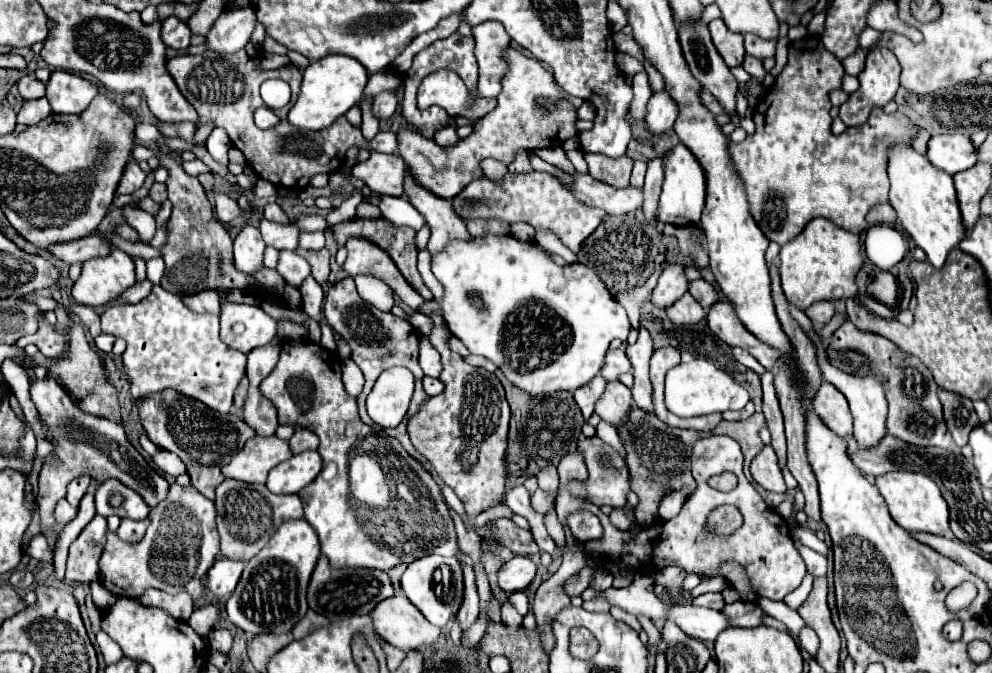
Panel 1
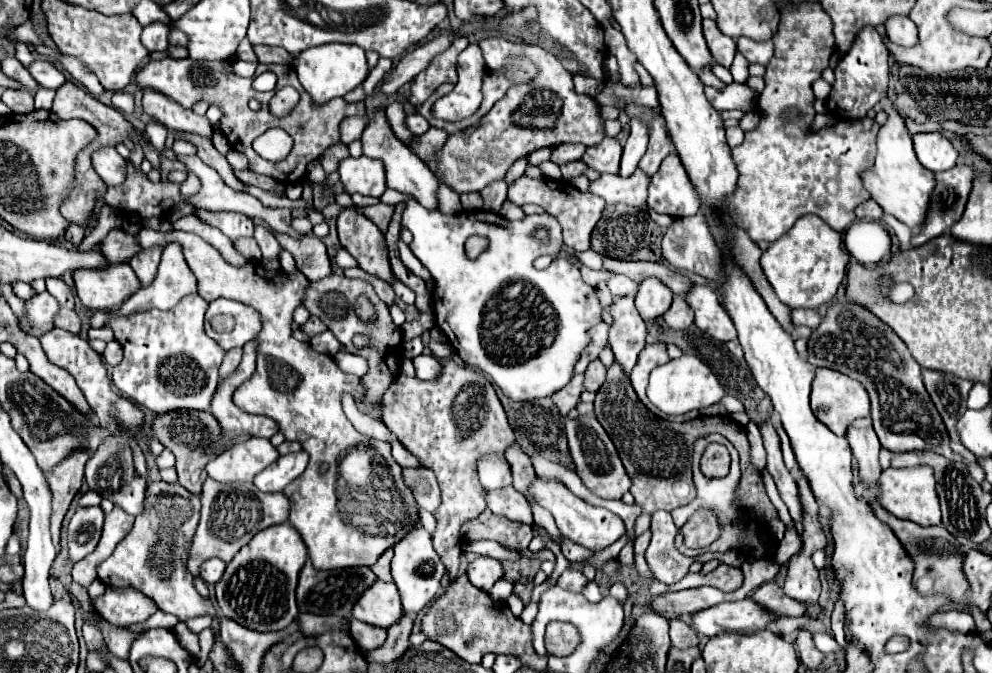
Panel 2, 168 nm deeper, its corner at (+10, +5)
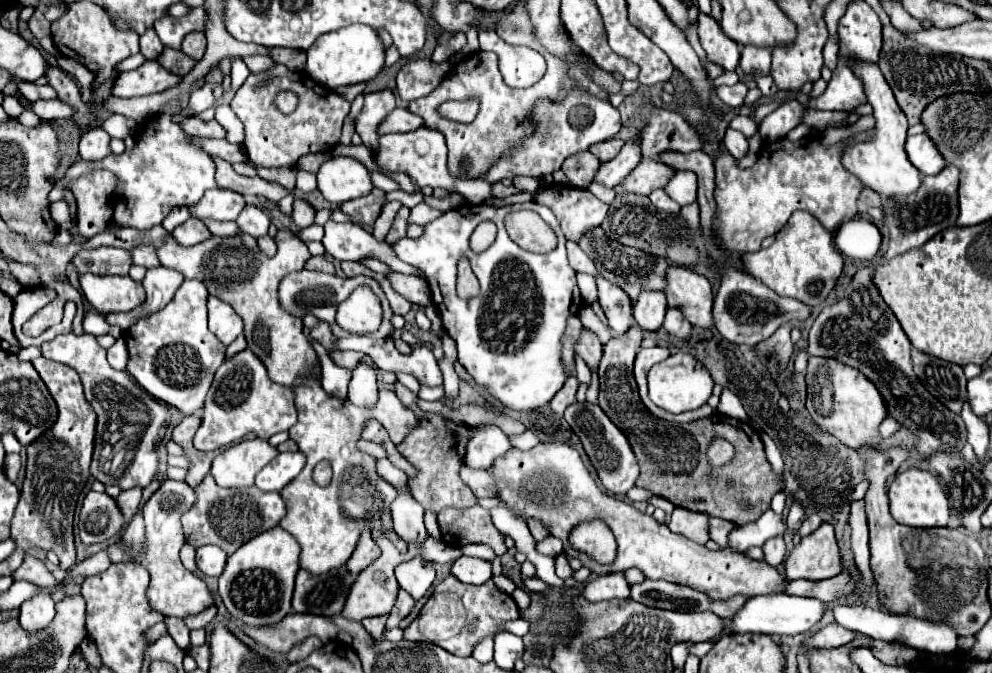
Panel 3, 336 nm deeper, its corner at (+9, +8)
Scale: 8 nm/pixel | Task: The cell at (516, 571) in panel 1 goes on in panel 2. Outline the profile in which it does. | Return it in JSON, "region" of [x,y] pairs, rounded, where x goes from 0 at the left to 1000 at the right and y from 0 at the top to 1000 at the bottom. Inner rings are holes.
{"region":[[[482,828],[478,831],[472,845],[470,845],[470,854],[474,860],[474,866],[482,875],[490,875],[494,878],[496,869],[502,863],[502,857],[508,854],[508,842],[504,834],[500,831],[494,831],[494,828]]]}

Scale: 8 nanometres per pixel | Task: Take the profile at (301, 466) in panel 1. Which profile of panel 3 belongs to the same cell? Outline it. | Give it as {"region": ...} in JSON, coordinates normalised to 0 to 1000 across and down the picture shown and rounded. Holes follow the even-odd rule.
{"region":[[[285,672],[259,704],[257,719],[265,731],[281,731],[305,698],[305,692],[307,692],[305,672]]]}

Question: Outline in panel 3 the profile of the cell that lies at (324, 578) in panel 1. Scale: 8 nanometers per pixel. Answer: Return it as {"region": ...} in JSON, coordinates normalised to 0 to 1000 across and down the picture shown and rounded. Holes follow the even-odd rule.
{"region":[[[350,841],[338,844],[324,856],[301,847],[295,880],[295,909],[309,909],[330,918],[342,912],[350,895],[350,883],[358,859],[360,856],[354,853]]]}

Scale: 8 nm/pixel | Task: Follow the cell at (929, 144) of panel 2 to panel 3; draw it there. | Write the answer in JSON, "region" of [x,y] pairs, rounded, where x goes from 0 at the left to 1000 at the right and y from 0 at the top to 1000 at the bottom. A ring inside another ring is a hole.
{"region":[[[924,199],[914,205],[914,232],[918,235],[920,247],[926,250],[932,262],[936,259],[947,259],[953,247],[953,235],[947,229],[943,211],[934,205],[934,199]]]}

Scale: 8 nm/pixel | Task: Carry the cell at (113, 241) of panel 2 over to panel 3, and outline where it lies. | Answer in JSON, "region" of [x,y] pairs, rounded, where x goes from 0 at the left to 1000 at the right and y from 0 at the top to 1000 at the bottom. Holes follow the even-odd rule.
{"region":[[[136,366],[132,371],[132,386],[134,386],[134,392],[146,395],[146,398],[160,395],[160,383],[158,383],[154,366]]]}

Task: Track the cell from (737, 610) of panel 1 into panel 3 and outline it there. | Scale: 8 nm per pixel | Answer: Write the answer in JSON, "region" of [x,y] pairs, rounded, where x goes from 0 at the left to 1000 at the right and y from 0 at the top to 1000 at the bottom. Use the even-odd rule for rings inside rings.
{"region":[[[848,850],[836,862],[818,865],[818,862],[797,862],[791,868],[791,883],[795,886],[811,886],[811,889],[824,889],[828,895],[842,895],[852,883],[858,883],[862,877],[862,868],[858,865],[858,856],[854,850]]]}

